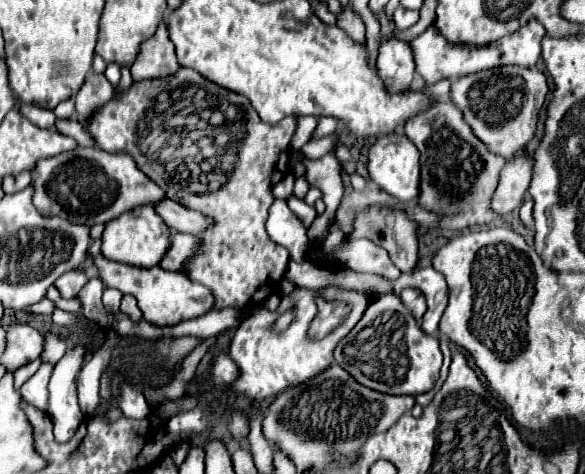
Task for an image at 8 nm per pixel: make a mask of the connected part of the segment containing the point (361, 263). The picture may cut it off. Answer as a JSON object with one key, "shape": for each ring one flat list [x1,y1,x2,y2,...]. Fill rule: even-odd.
{"shape":[[334,222,323,241,324,249,331,261,338,261,355,272,383,275,385,279,397,279,401,271,391,263,383,247,373,245,368,239,344,241,339,224]]}

